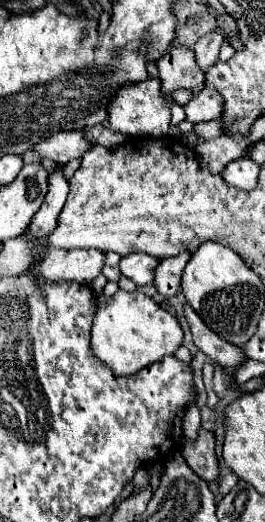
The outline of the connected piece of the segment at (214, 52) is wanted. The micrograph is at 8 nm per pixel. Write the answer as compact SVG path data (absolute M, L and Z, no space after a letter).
M217 29L205 37L201 37L195 45L195 57L197 57L197 65L203 73L207 73L219 59L219 47L223 43L223 33Z

